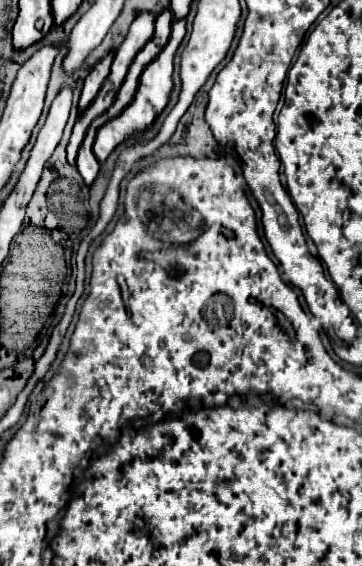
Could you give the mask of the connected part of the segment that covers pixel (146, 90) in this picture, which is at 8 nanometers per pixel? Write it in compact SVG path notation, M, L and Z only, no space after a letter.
M180 19L180 21L172 21L172 33L170 33L170 41L168 45L162 49L162 53L144 69L142 77L140 77L140 87L132 99L132 103L116 117L112 119L110 123L106 123L104 127L100 127L98 135L96 135L96 141L94 141L94 155L98 157L100 163L104 163L108 159L108 155L120 145L124 143L126 139L132 139L132 137L142 137L144 131L154 123L154 119L164 111L164 107L168 105L170 101L170 93L174 89L174 55L176 55L176 49L180 47L184 35L186 35L186 21Z

